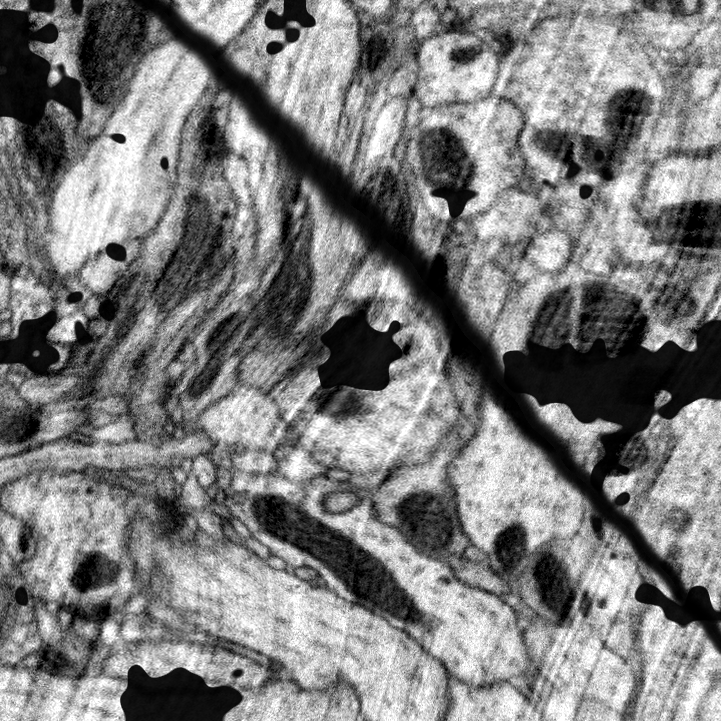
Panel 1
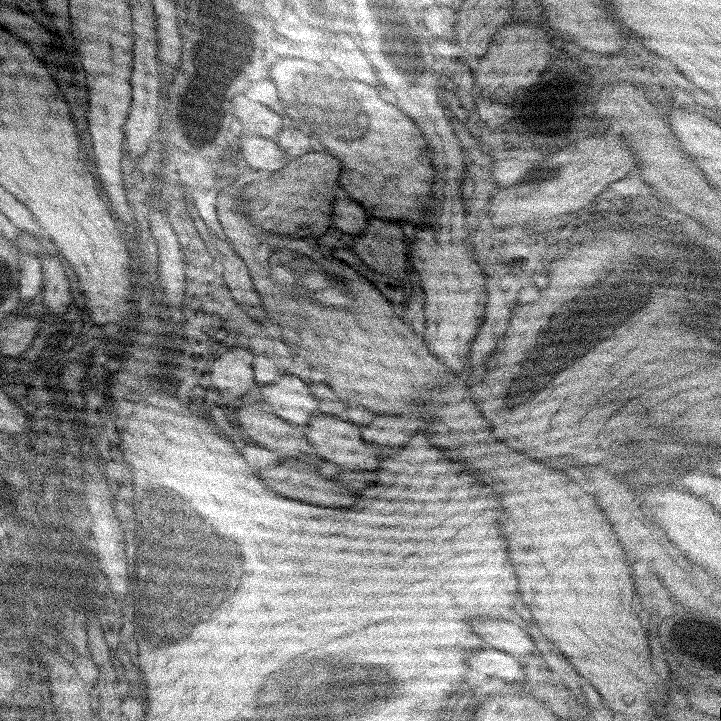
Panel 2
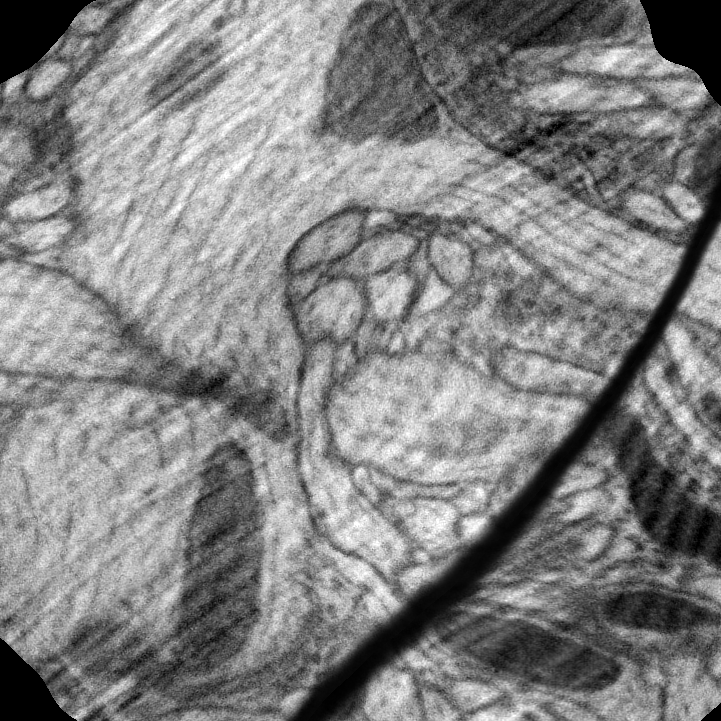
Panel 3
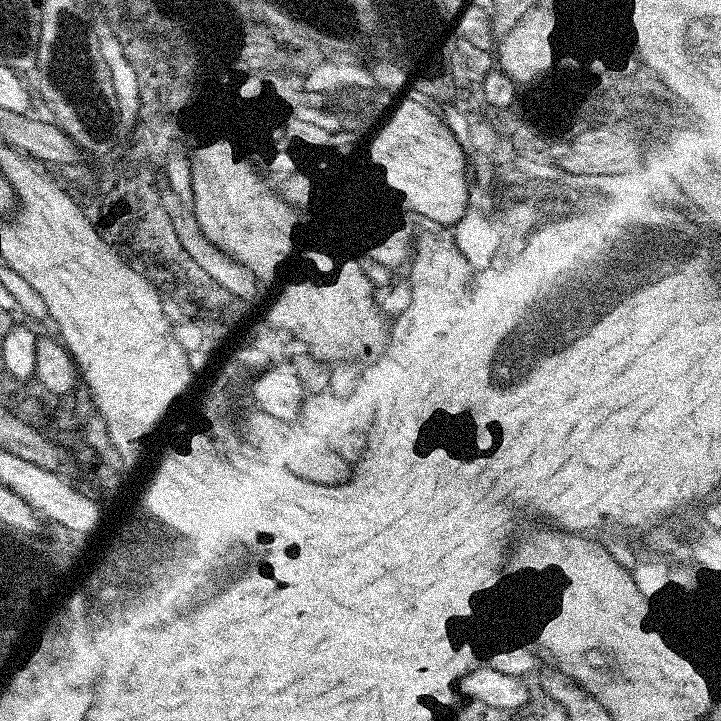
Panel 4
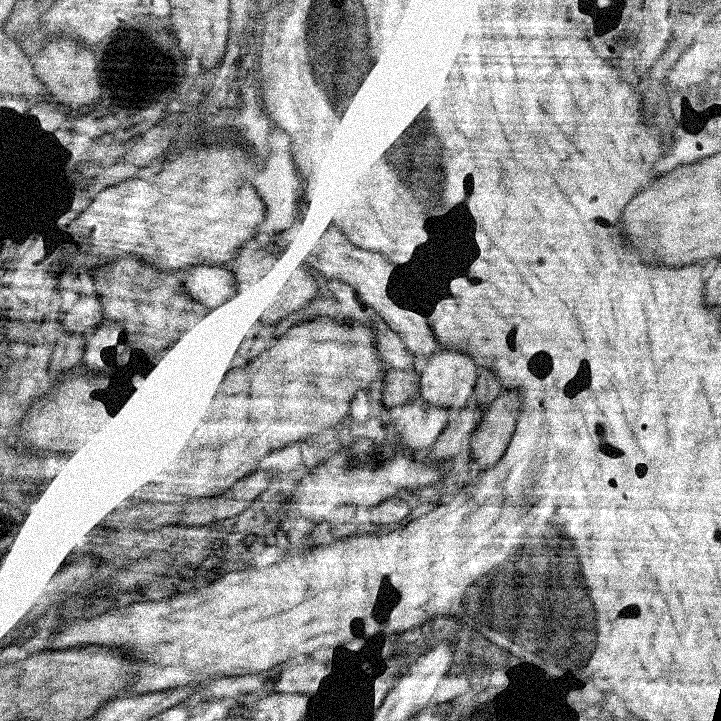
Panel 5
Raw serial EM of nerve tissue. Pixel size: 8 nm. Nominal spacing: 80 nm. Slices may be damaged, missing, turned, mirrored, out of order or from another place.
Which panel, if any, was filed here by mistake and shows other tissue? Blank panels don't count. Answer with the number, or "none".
1

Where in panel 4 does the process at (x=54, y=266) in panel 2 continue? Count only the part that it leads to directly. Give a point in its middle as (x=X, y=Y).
(x=53, y=368)

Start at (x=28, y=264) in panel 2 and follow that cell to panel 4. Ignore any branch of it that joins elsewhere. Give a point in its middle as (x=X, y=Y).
(x=18, y=353)

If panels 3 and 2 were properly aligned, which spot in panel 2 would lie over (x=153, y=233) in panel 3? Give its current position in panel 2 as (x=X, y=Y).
(x=455, y=590)

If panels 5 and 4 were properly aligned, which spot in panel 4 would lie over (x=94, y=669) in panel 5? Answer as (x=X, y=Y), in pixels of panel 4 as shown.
(x=8, y=207)

